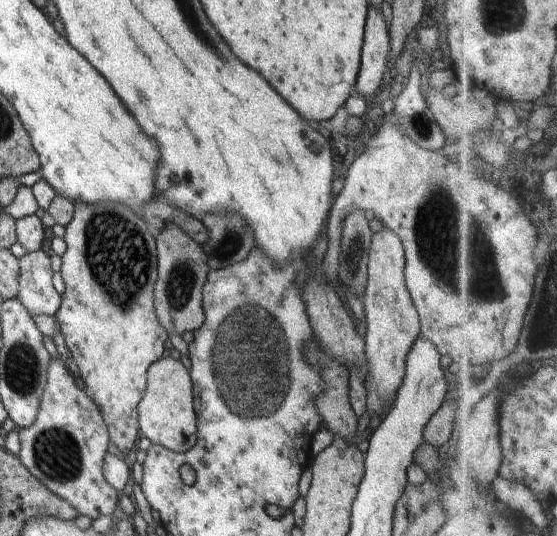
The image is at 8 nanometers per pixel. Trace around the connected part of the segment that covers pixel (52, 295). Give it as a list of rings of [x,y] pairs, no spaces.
[[[42,250],[27,252],[19,258],[19,265],[17,299],[21,305],[29,315],[56,315],[62,299],[53,287],[49,255]]]

